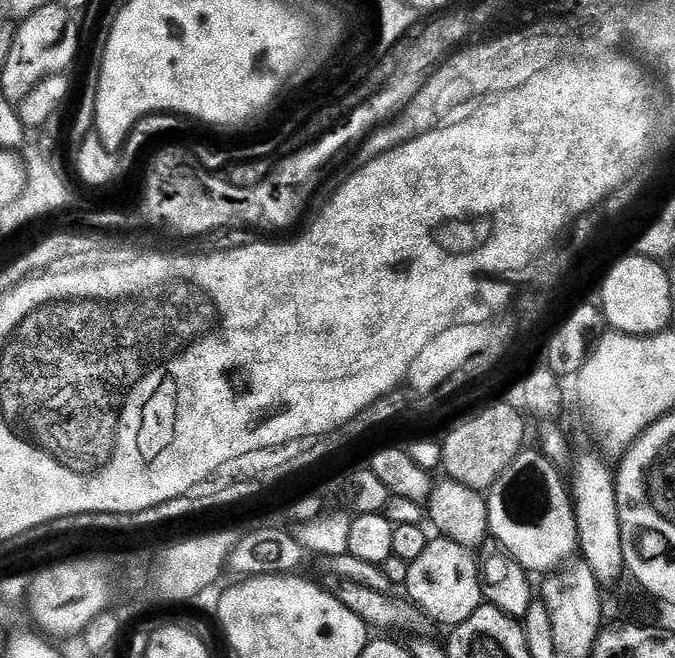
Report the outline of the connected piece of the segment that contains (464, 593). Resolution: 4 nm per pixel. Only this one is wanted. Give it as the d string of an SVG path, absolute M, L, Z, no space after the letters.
M443 538L429 539L426 550L408 566L407 599L418 605L429 621L447 626L466 622L474 610L478 610L484 600L484 590L480 578L480 564L475 560L473 549L458 546Z

